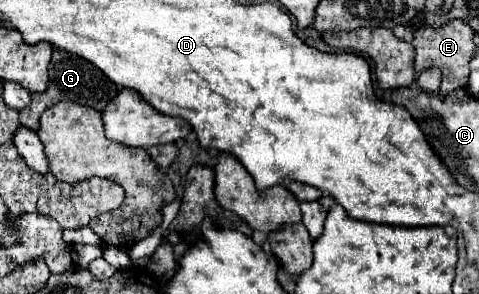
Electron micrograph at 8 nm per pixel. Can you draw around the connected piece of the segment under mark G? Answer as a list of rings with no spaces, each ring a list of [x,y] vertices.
[[[54,49],[52,53],[52,61],[50,61],[50,83],[48,89],[44,93],[32,93],[32,105],[26,107],[24,111],[20,111],[20,123],[30,127],[32,131],[38,131],[40,125],[40,117],[46,109],[50,109],[52,105],[60,103],[60,101],[74,101],[80,105],[88,105],[96,111],[104,111],[106,105],[118,95],[118,85],[112,83],[100,69],[96,69],[92,63],[88,63],[86,59],[66,53],[62,49]]]

